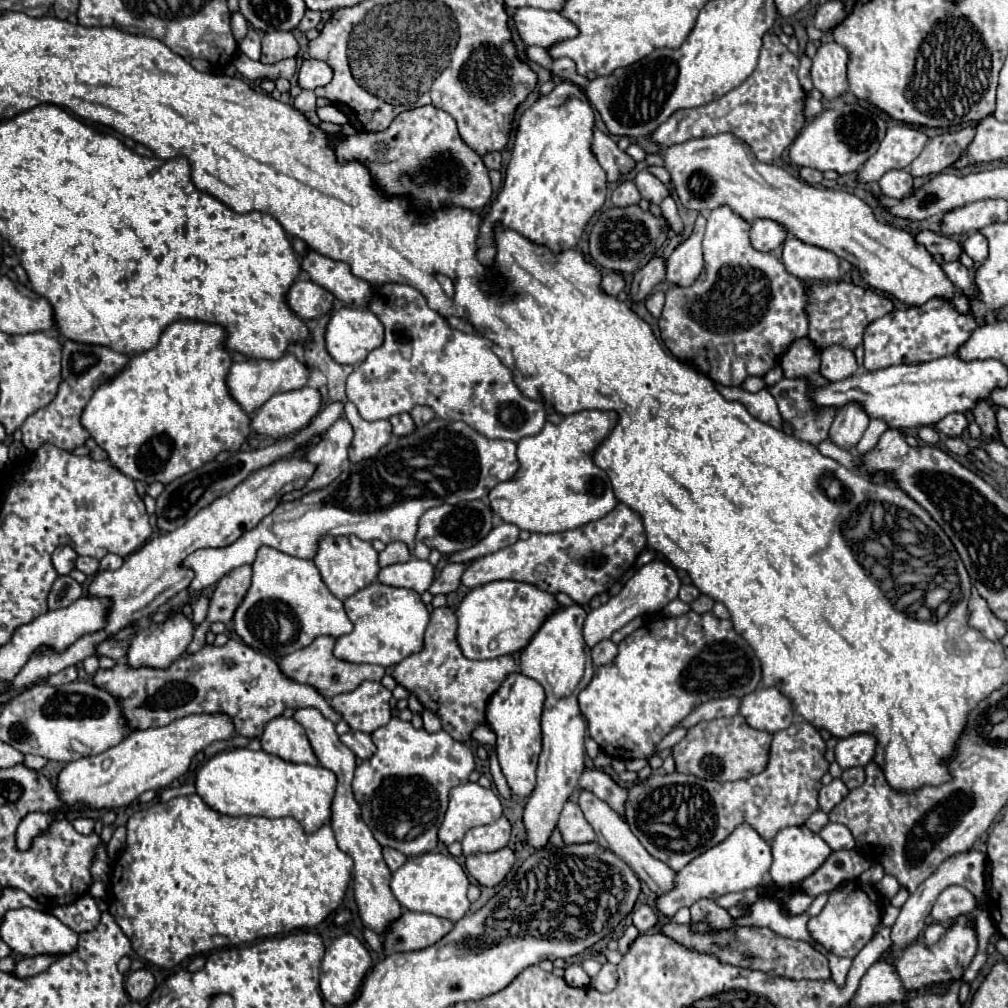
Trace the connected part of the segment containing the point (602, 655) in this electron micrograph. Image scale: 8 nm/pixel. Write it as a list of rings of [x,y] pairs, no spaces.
[[[601,640],[597,646],[593,646],[593,648],[591,648],[593,666],[609,664],[615,656],[617,656],[617,644],[613,644],[611,640]]]

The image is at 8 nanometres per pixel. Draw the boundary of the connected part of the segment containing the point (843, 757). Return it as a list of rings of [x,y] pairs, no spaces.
[[[853,734],[839,740],[839,744],[835,746],[835,758],[843,770],[853,766],[867,766],[875,758],[875,748],[877,748],[875,736]]]

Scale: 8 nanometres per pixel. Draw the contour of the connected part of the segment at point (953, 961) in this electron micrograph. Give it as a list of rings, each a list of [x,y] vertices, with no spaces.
[[[959,916],[953,926],[947,930],[947,934],[935,944],[935,946],[925,946],[925,944],[909,944],[903,950],[903,956],[893,956],[893,948],[887,950],[889,962],[899,974],[905,990],[923,990],[925,986],[939,984],[939,982],[951,982],[963,976],[967,966],[971,964],[973,956],[977,954],[977,934],[973,928],[967,926],[965,916]]]

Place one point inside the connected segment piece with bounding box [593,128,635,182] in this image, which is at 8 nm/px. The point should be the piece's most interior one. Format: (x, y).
(615, 162)

